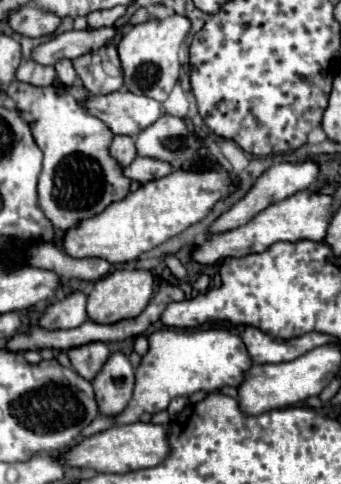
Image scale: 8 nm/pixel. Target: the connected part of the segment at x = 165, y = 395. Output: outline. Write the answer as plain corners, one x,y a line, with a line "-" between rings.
164,328
148,336
150,350
142,358
136,370
136,386
130,404
122,414
104,416
98,414
96,420
84,428
84,432
76,438
80,442
84,436
92,436
102,432
114,424
132,424
140,418
142,412
156,414
166,410
170,400
176,396
190,396
194,392
218,392
222,386
238,386
244,372
252,366
252,358
244,348
244,342
238,334
222,328
210,330
174,330

